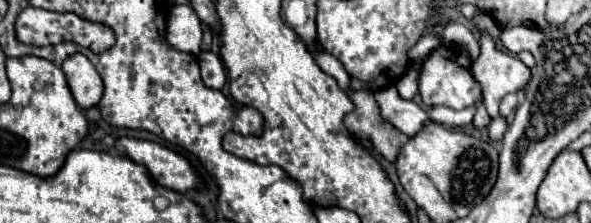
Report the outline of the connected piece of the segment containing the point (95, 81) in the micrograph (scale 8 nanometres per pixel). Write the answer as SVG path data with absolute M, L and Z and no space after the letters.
M73 53L63 61L61 69L77 105L83 109L95 107L103 95L103 81L93 63L83 53Z

